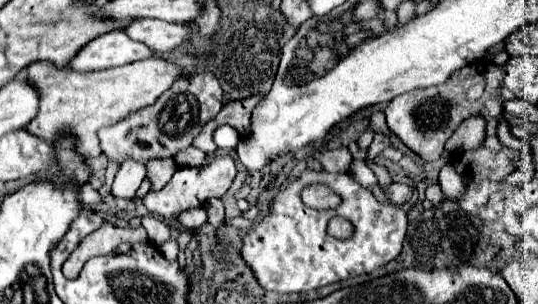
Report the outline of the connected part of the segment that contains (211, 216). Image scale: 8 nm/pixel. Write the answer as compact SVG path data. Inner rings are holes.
M210 199L206 205L208 211L208 223L212 227L216 227L216 231L220 231L220 227L224 225L224 205L220 199Z

